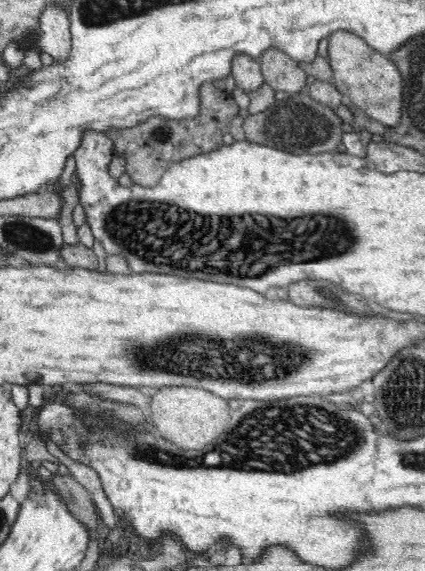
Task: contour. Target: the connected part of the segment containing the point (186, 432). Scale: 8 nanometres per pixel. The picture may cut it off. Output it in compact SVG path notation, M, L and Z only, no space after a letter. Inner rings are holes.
M162 388L150 398L150 414L158 428L158 434L166 436L170 442L184 450L200 450L214 444L224 432L228 432L232 422L232 410L226 398L216 394L194 390L194 388Z

